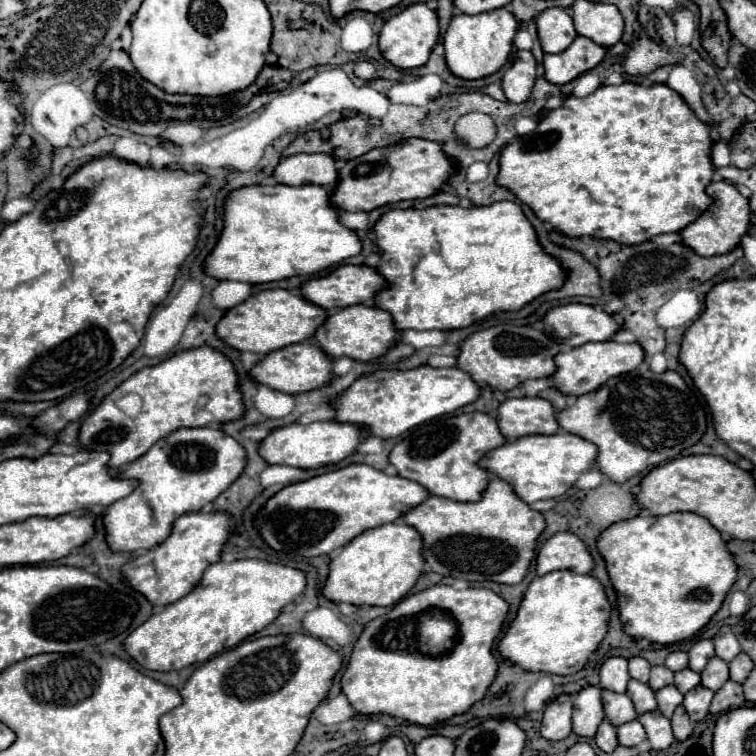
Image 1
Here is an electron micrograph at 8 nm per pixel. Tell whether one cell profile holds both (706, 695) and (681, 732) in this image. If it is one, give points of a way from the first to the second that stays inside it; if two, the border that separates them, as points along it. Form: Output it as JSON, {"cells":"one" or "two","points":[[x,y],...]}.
{"cells":"two","points":[[682,705],[685,707],[685,710],[687,711],[689,718],[692,720],[692,723],[694,723]]}

